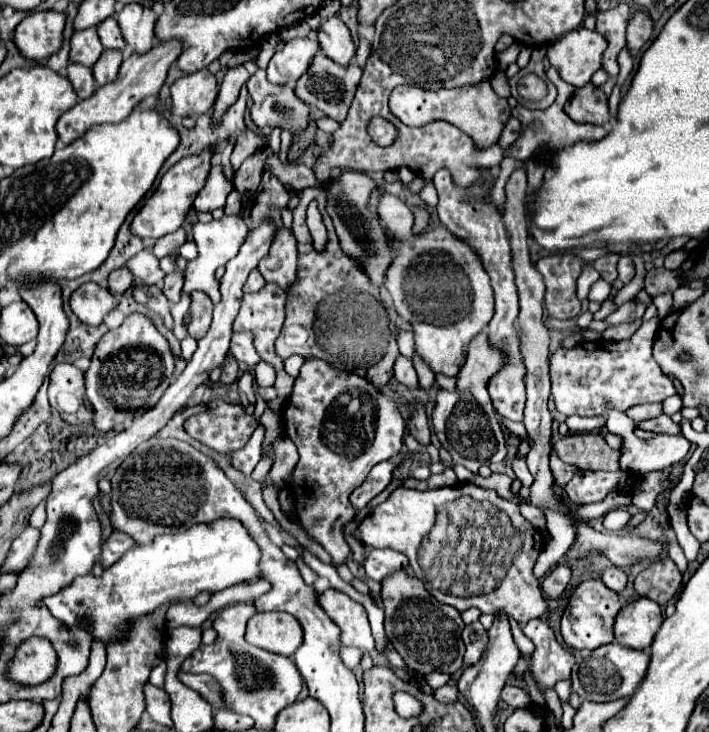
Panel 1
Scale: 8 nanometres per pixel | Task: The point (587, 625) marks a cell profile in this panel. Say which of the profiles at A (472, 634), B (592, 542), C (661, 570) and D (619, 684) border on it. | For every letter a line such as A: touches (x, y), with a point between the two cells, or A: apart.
A: apart
B: apart
C: apart
D: touches (599, 646)

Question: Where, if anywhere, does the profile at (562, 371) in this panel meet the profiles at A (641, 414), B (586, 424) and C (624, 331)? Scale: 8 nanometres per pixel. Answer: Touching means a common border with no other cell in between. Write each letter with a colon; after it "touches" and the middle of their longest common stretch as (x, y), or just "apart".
A: touches (641, 404)
B: touches (585, 416)
C: touches (624, 339)

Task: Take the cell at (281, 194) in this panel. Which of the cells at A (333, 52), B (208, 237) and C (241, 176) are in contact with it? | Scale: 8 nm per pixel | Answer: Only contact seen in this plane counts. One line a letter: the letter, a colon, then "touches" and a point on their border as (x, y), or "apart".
A: apart
B: touches (245, 222)
C: touches (259, 184)

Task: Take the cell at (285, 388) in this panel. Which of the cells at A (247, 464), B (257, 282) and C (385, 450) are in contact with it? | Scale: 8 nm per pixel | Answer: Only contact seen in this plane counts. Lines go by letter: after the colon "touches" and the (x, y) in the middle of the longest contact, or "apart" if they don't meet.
A: apart
B: touches (257, 290)
C: touches (292, 388)

